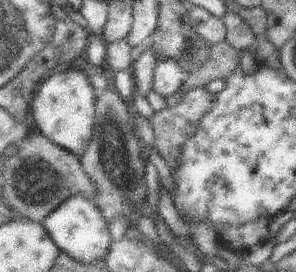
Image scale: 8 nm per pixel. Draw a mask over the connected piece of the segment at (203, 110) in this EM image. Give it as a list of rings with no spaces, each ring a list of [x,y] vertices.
[[[201,87],[192,90],[185,96],[183,102],[175,107],[168,107],[166,110],[155,112],[155,116],[151,119],[157,137],[155,144],[173,172],[179,171],[182,167],[184,147],[198,134],[202,128],[203,119],[212,111],[212,108],[215,108],[217,102],[217,93],[211,93],[207,88]]]

